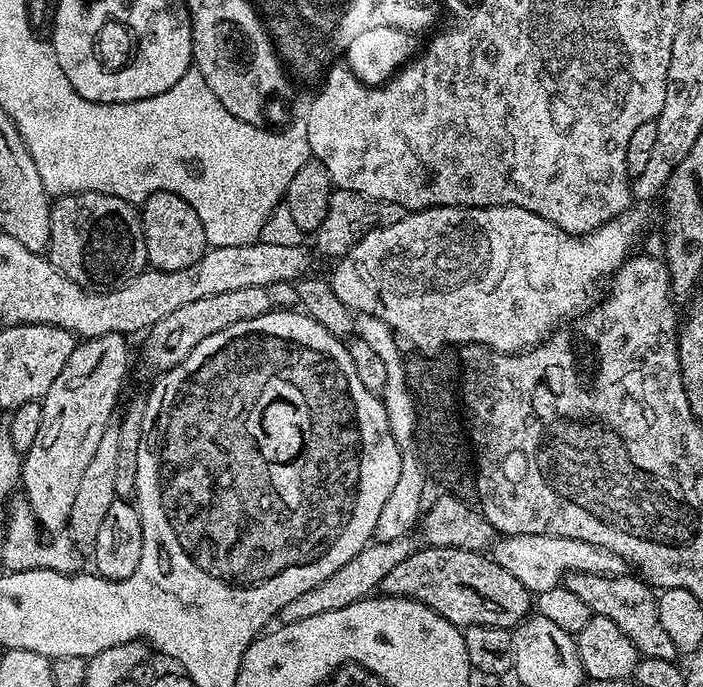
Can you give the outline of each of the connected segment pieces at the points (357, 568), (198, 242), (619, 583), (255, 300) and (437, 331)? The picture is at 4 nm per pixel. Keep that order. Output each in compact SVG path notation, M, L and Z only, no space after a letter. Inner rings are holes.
M406 535L394 538L390 542L369 542L363 550L354 554L354 558L350 558L350 562L346 562L346 566L342 566L342 570L334 570L334 574L330 574L326 582L318 582L318 586L310 586L306 594L286 602L278 617L279 623L302 622L302 618L314 618L314 614L330 614L330 610L342 610L342 606L350 606L359 600L368 599L379 589L382 578L386 578L386 574L390 574L390 570L398 566L398 562L410 558L414 551L412 539L411 535Z
M150 194L139 213L146 238L148 262L155 271L186 270L186 266L194 266L194 262L198 262L198 258L208 251L210 246L206 242L206 230L202 230L202 222L198 214L194 214L194 206L190 206L190 202L182 202L178 194Z
M572 572L564 577L562 584L563 587L574 590L574 594L578 594L578 598L582 598L586 606L590 606L592 615L610 618L610 622L615 622L618 630L622 630L622 634L626 634L626 638L634 642L641 657L677 659L678 653L674 642L670 642L662 622L658 622L657 593L645 584L639 575L599 576L589 572Z
M246 286L246 290L226 290L223 294L209 294L207 298L198 298L198 302L189 302L174 310L174 314L166 314L143 337L144 349L140 356L144 364L155 374L163 374L178 366L202 338L210 338L210 334L218 334L218 330L226 330L226 326L234 326L234 322L246 322L250 318L258 318L266 314L273 307L267 297L266 288ZM148 336L148 337L147 337Z
M499 204L493 208L421 208L409 211L401 220L393 224L377 226L368 232L348 251L345 256L335 261L336 269L330 276L334 294L352 309L354 313L365 312L374 318L382 318L386 326L390 326L397 336L410 338L413 349L420 354L440 354L445 351L447 344L463 346L466 344L484 344L495 352L522 352L544 343L553 332L561 327L560 324L567 316L579 317L588 311L601 299L602 285L616 275L616 271L624 265L625 260L633 255L632 247L636 239L644 232L644 216L637 210L623 212L614 217L601 228L587 232L584 236L572 236L562 230L554 222L542 218L538 214L530 214L530 210L515 208L509 204Z

